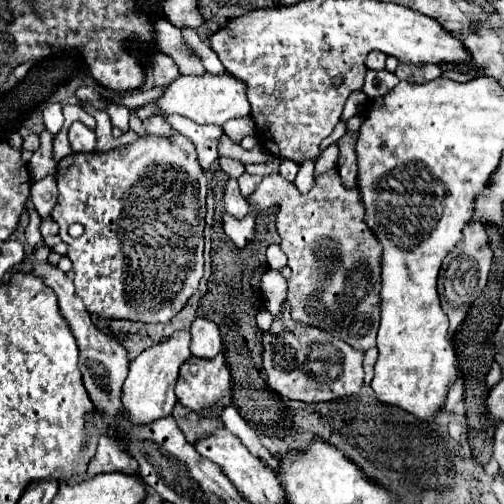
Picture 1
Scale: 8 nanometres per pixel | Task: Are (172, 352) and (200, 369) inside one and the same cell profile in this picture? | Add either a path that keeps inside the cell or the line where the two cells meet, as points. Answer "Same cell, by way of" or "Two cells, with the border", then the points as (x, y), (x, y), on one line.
Two cells, with the border (178, 401), (178, 397), (175, 393), (175, 387), (179, 378), (180, 368), (182, 367), (182, 364), (185, 364), (192, 357)

